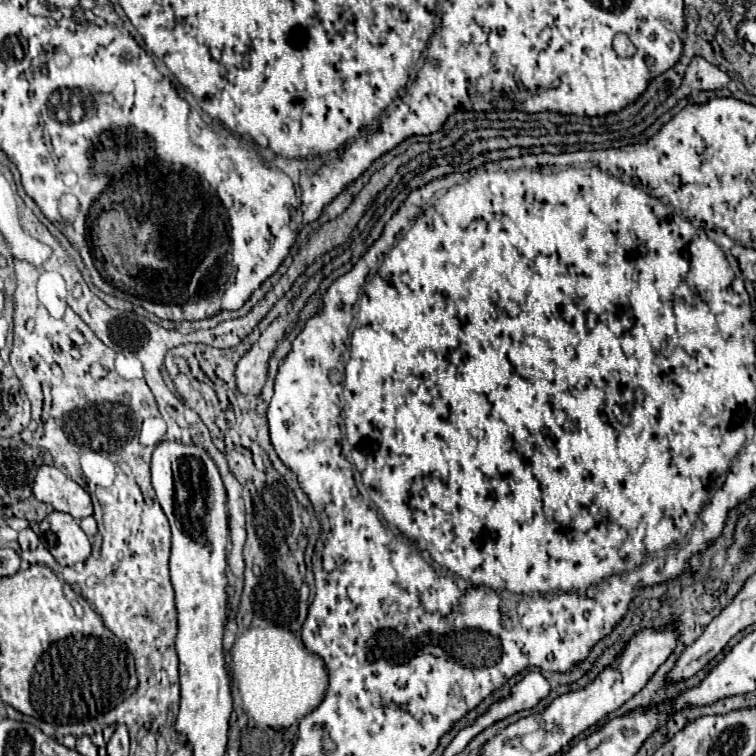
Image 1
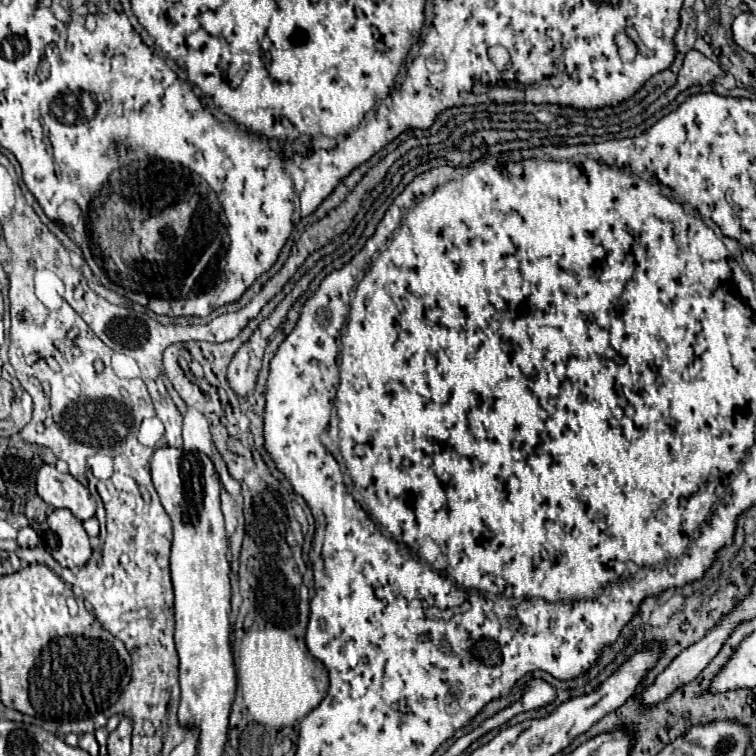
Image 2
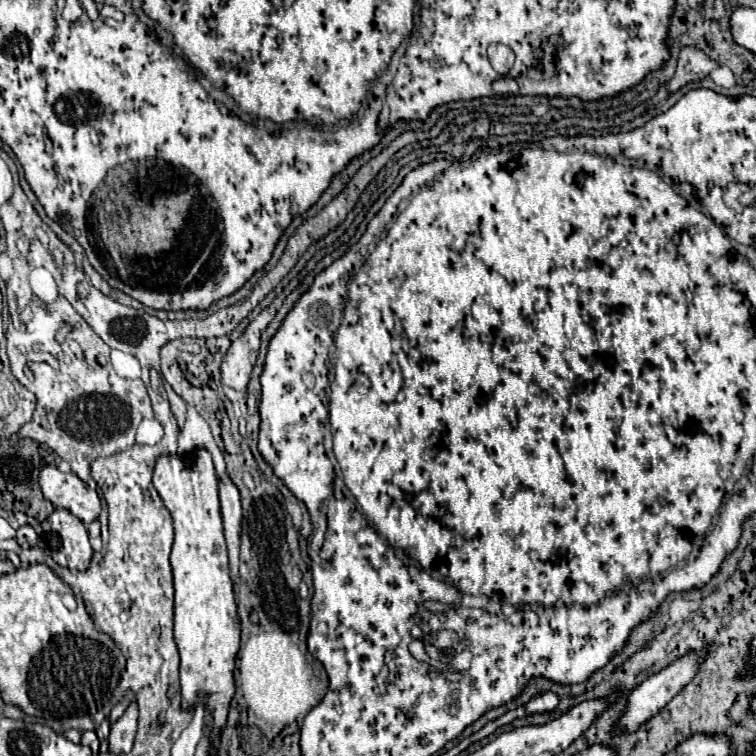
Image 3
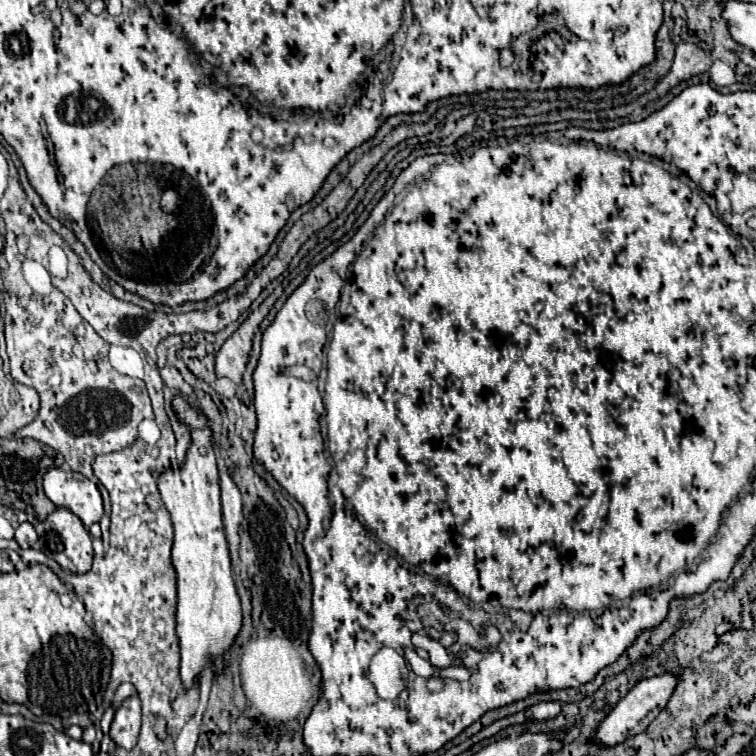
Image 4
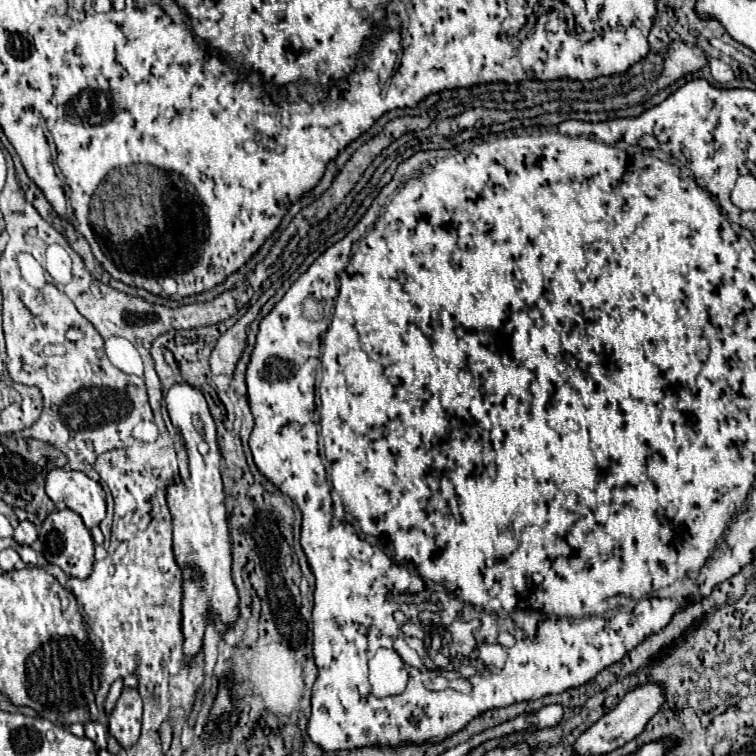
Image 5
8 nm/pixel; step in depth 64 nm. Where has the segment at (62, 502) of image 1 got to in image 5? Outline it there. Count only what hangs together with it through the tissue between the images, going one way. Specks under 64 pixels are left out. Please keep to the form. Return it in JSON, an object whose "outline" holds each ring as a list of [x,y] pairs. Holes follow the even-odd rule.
{"outline":[[[62,468],[50,470],[46,476],[46,494],[54,504],[64,504],[78,512],[86,528],[98,526],[106,516],[104,488],[84,472],[66,472]]]}

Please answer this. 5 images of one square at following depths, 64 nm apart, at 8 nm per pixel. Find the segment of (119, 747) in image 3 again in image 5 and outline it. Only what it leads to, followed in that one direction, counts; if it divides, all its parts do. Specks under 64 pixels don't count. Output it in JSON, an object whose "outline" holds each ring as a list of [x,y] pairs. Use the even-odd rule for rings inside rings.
{"outline":[[[124,688],[116,700],[110,716],[110,734],[124,746],[130,748],[140,738],[142,724],[142,700],[136,688]]]}

